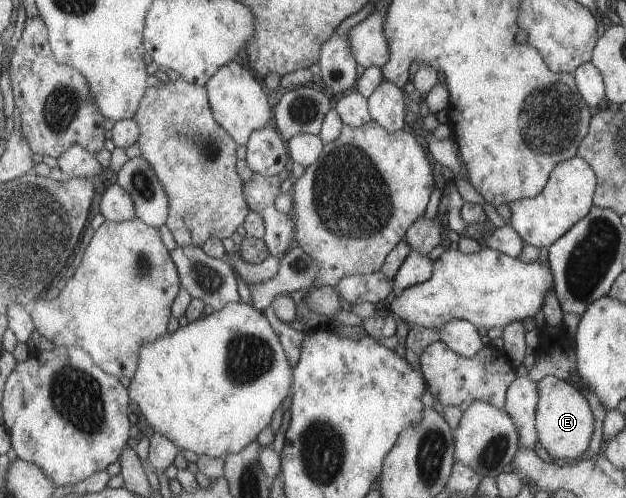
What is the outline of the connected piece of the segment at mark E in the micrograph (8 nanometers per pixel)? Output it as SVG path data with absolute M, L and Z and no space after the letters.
M544 376L536 383L536 428L540 445L552 459L567 459L568 463L580 459L588 447L590 435L594 431L594 419L586 399L566 380L554 376Z

